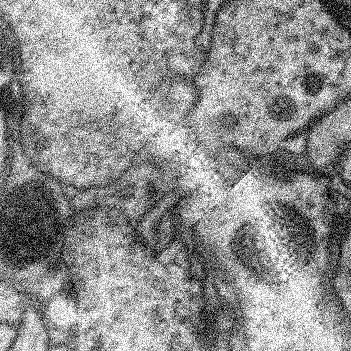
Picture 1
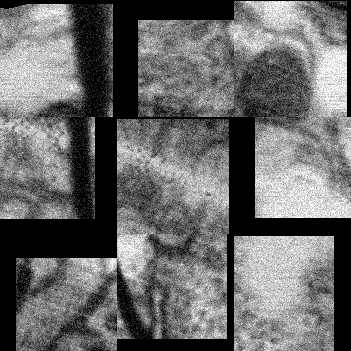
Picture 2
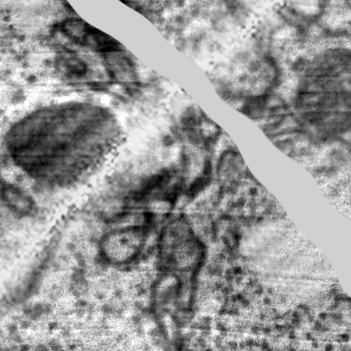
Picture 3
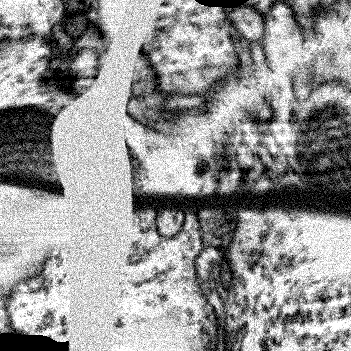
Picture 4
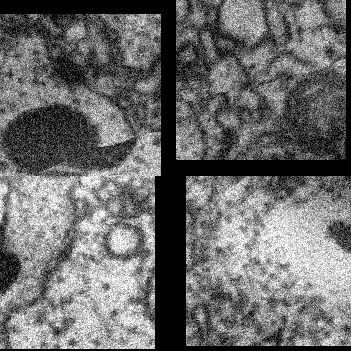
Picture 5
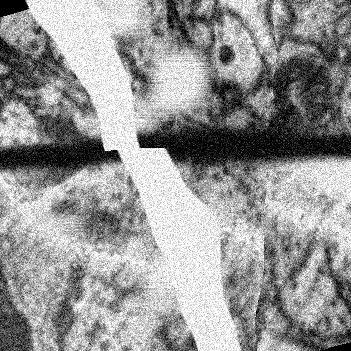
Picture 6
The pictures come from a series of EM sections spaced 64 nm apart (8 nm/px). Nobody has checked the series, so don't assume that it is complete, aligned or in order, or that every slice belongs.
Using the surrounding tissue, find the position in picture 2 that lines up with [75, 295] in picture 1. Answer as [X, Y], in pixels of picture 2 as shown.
[233, 50]

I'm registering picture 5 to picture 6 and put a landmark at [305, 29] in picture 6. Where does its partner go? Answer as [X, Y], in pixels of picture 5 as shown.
[304, 54]

